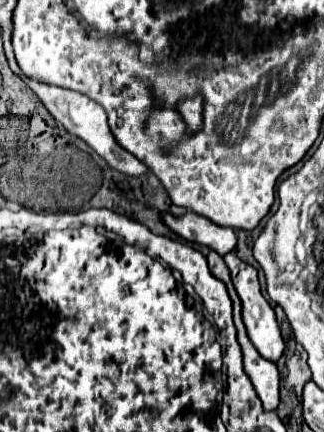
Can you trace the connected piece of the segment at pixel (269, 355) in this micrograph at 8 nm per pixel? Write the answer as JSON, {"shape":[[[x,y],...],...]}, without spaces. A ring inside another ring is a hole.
{"shape":[[[229,252],[225,256],[225,264],[229,266],[231,270],[231,278],[233,278],[233,284],[235,284],[235,290],[241,298],[241,304],[243,304],[243,322],[245,322],[245,328],[247,328],[247,334],[251,338],[251,342],[255,344],[255,348],[259,350],[259,354],[271,362],[277,362],[279,356],[283,354],[285,350],[285,340],[279,332],[279,324],[275,320],[275,312],[273,308],[269,306],[269,302],[263,298],[261,294],[261,288],[259,288],[259,280],[257,280],[257,270],[245,262],[241,262],[233,252]]]}

